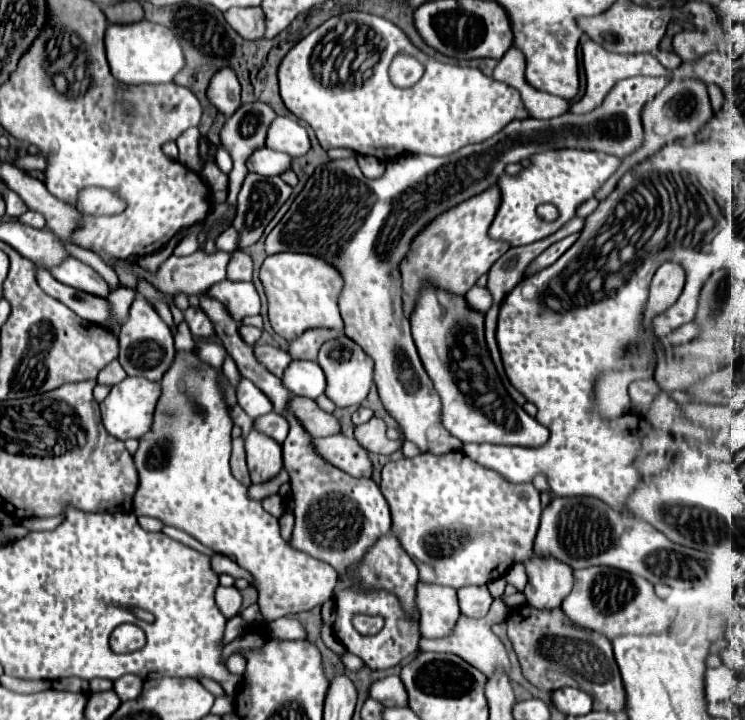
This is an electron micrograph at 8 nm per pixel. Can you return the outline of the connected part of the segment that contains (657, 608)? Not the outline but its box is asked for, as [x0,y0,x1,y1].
[561,567,675,639]

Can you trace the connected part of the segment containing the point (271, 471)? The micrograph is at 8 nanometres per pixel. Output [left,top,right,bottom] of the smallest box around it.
[245,429,283,483]

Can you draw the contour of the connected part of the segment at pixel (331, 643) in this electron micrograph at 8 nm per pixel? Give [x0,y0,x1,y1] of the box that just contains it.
[321,623,345,655]

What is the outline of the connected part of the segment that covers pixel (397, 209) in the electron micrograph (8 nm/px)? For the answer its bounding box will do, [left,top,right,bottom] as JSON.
[265,77,668,455]

